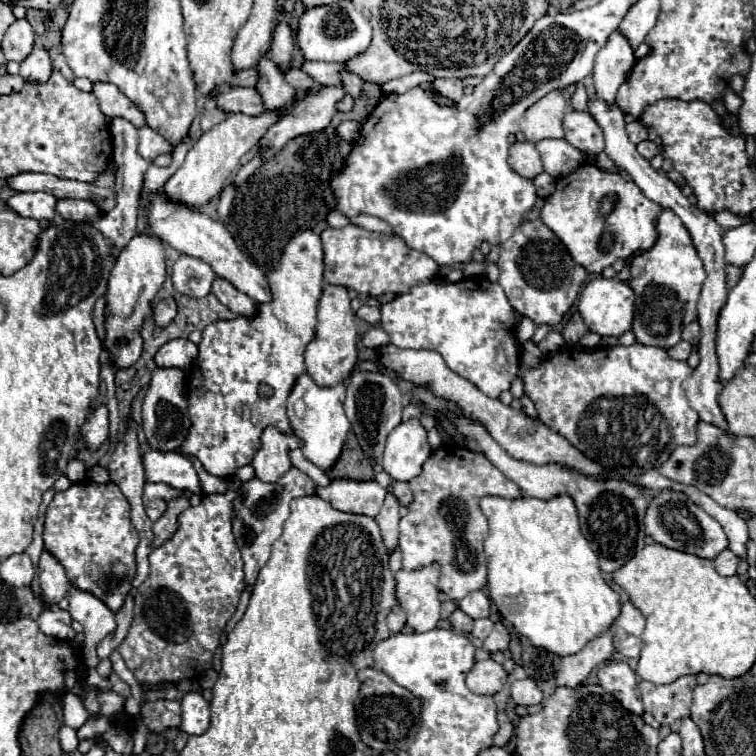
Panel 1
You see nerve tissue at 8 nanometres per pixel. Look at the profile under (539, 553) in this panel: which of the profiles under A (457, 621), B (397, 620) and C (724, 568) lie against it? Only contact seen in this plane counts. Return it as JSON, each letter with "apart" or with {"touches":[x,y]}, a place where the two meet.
{"A":"apart","B":"apart","C":"apart"}

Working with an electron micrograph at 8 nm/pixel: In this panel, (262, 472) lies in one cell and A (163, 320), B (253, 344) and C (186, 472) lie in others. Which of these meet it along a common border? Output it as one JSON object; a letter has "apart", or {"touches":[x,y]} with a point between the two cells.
{"A":"apart","B":{"touches":[262,433]},"C":"apart"}

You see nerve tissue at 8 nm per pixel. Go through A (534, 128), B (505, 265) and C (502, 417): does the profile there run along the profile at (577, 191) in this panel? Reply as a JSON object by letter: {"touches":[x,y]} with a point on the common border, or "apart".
{"A":"apart","B":{"touches":[564,245]},"C":"apart"}

